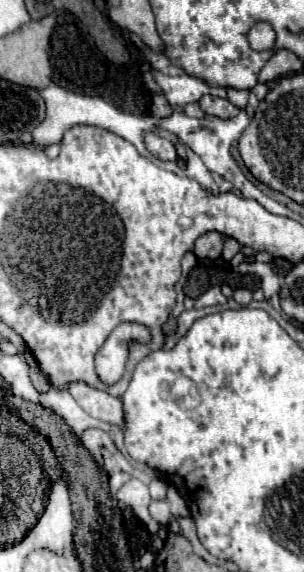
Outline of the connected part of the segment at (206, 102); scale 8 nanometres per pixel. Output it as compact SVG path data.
M204 95L198 103L206 115L214 115L214 117L234 117L240 113L240 109L232 105L228 99L220 99L212 95Z

